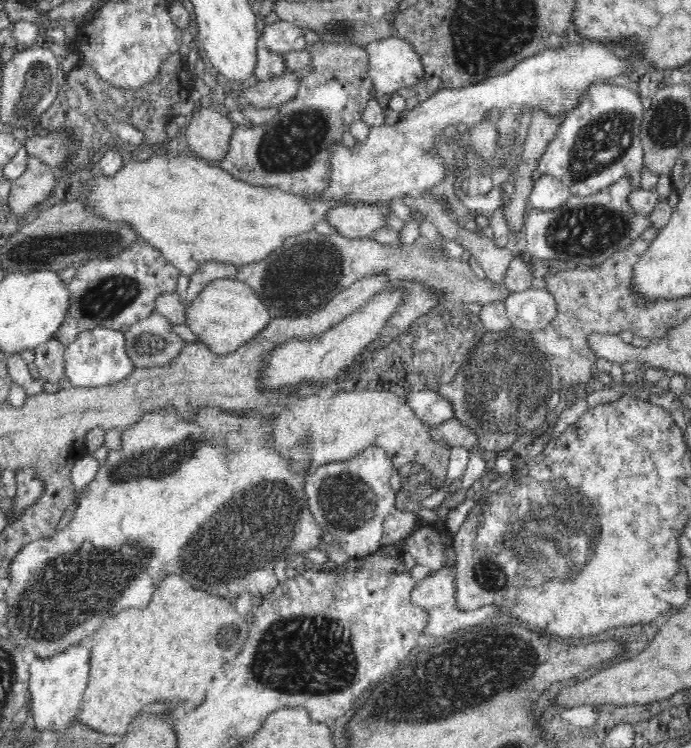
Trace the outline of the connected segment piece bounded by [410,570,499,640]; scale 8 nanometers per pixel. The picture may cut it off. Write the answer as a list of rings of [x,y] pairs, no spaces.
[[[439,570],[431,572],[420,582],[415,583],[415,586],[410,593],[410,600],[414,606],[424,608],[430,619],[426,621],[426,625],[422,630],[422,634],[434,636],[440,640],[440,636],[446,634],[452,634],[462,630],[462,628],[468,628],[468,626],[476,626],[480,622],[486,622],[486,620],[497,619],[497,608],[491,606],[482,606],[482,608],[476,608],[476,610],[458,610],[456,608],[456,592],[455,584],[453,584],[453,570]]]

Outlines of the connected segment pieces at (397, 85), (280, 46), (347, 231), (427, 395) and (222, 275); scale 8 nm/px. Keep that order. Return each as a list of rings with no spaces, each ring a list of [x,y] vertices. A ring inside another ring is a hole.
[[[390,26],[390,36],[382,38],[382,40],[374,40],[370,44],[363,46],[369,57],[368,75],[372,80],[373,86],[376,89],[375,98],[381,97],[385,94],[400,93],[406,86],[412,86],[420,80],[422,76],[422,68],[420,57],[417,56],[416,51],[409,42],[401,38],[400,33],[398,38],[393,34],[393,26]]]
[[[279,21],[272,25],[266,25],[258,41],[266,49],[280,55],[300,50],[306,44],[302,29],[288,21]]]
[[[356,202],[356,205],[340,203],[327,210],[326,222],[342,236],[351,239],[368,237],[377,229],[387,227],[385,218],[393,215],[387,203],[365,204],[365,202]]]
[[[425,389],[412,394],[408,392],[408,405],[411,406],[414,414],[428,424],[443,424],[455,419],[452,403],[438,391]]]
[[[206,261],[200,264],[195,273],[190,276],[185,302],[190,302],[196,297],[209,282],[220,279],[234,279],[238,277],[238,267],[232,264],[219,263],[218,261]]]

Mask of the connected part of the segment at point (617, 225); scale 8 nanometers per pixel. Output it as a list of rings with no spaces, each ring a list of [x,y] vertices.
[[[623,177],[596,194],[571,195],[560,208],[554,210],[529,208],[525,221],[527,253],[532,259],[557,259],[560,263],[583,268],[602,264],[652,225],[650,218],[638,215],[628,204],[628,195],[632,190],[631,178]]]

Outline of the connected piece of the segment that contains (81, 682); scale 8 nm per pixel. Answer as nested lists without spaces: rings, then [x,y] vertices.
[[[88,644],[68,646],[49,658],[36,658],[28,662],[30,671],[30,716],[36,730],[56,730],[64,732],[80,713],[83,694],[88,682]]]

